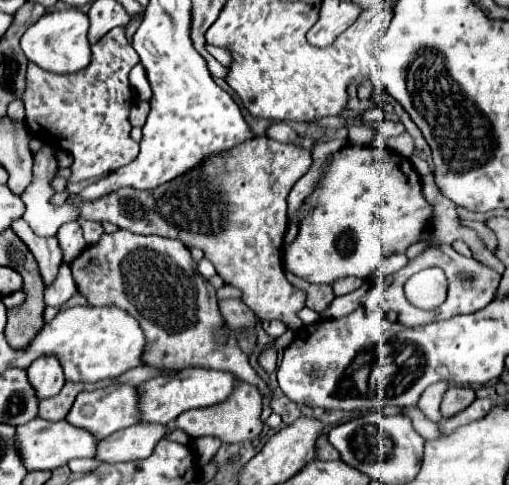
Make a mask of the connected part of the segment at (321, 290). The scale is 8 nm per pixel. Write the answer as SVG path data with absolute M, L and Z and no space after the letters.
M285 271L285 275L287 275L287 279L293 285L297 285L297 287L301 287L301 289L307 291L307 307L313 309L313 311L317 311L317 313L325 311L331 305L331 301L335 299L333 289L329 285L311 285L311 283L307 283L307 281L291 275L289 271Z

